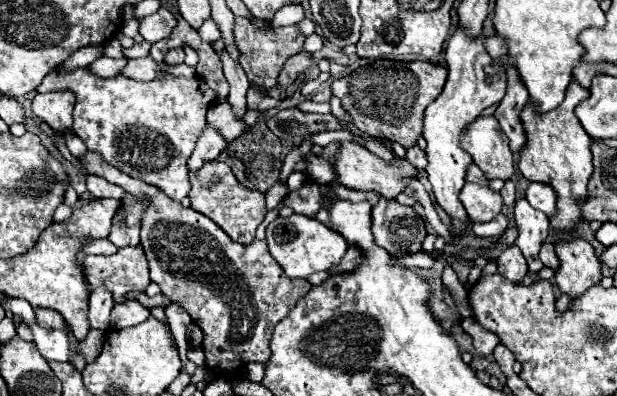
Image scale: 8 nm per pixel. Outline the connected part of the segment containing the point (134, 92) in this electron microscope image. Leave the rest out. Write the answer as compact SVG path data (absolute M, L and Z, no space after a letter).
M84 67L72 73L60 73L60 75L48 73L42 85L38 87L38 91L56 91L56 89L70 89L76 93L72 131L84 141L84 145L90 151L102 155L104 161L108 161L122 173L158 187L172 201L182 201L188 195L190 185L188 185L186 161L192 155L196 139L200 137L206 125L206 111L214 99L214 91L204 81L200 81L198 77L184 79L184 77L172 77L172 75L164 79L154 79L148 83L132 81L132 79L126 79L124 75L102 79L92 75Z

